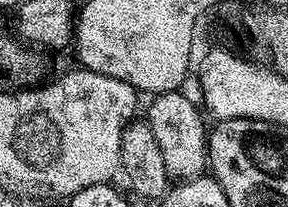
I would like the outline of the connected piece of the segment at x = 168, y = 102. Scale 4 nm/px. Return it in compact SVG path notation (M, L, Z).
M171 90L165 94L157 94L148 106L146 121L154 132L154 140L158 140L158 148L162 148L162 160L166 163L169 179L188 182L199 178L209 169L208 135L209 127L204 127L204 118L200 110L180 90Z

